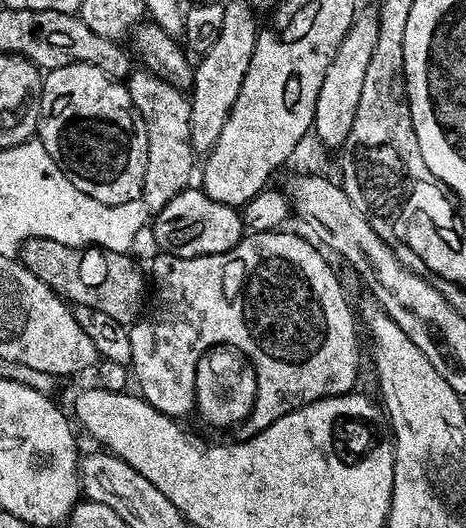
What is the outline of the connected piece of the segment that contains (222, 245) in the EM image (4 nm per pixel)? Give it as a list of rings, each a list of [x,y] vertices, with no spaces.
[[[200,187],[184,189],[167,207],[163,207],[151,221],[153,241],[162,253],[176,257],[198,257],[199,255],[219,255],[236,247],[246,236],[247,226],[242,214],[232,205],[215,203]]]

